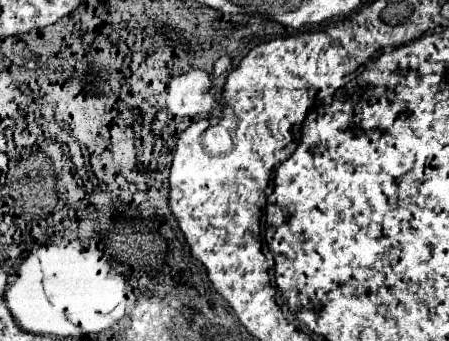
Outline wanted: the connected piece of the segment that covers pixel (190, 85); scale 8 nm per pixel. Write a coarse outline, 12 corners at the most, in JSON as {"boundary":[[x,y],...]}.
{"boundary":[[189,71],[167,89],[167,109],[181,117],[209,115],[211,75]]}

